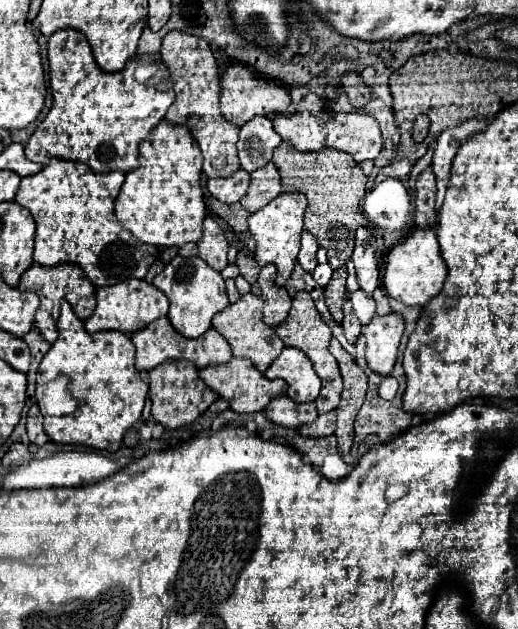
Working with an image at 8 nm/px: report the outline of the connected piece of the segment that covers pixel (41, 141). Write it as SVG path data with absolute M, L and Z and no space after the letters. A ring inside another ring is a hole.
M62 29L56 31L48 39L48 63L50 63L50 91L54 97L52 109L46 115L46 119L36 127L34 135L30 137L26 145L26 157L34 163L40 163L46 167L52 157L66 159L66 161L78 161L88 165L94 173L112 173L112 171L132 171L138 167L138 145L140 141L146 139L146 135L164 119L168 107L174 101L174 91L172 91L172 81L168 71L156 75L156 81L164 77L164 87L152 87L150 83L154 81L148 79L148 85L138 85L138 81L126 81L122 77L116 79L116 73L104 73L98 69L90 45L86 37L80 31L74 29Z

